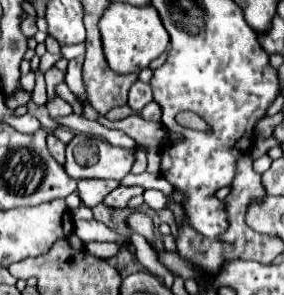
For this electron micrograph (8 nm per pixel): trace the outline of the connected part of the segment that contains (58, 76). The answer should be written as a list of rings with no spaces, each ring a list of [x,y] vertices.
[[[50,67],[50,69],[46,71],[48,99],[54,99],[54,97],[56,97],[56,87],[58,87],[60,83],[64,83],[64,77],[66,77],[66,73],[64,73],[64,71],[60,71],[58,67]]]

